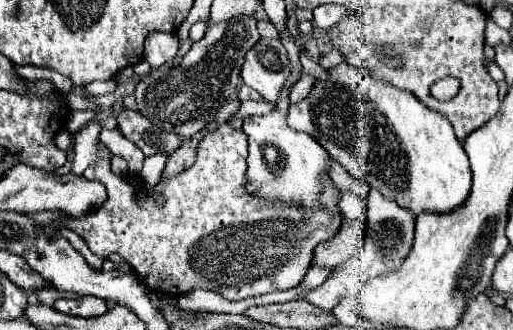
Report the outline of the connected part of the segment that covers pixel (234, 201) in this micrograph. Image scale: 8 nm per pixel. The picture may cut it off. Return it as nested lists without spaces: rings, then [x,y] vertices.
[[[230,124],[220,126],[214,134],[208,134],[200,142],[196,150],[196,160],[190,168],[182,170],[172,178],[162,178],[150,192],[140,184],[140,180],[130,180],[128,176],[114,174],[110,170],[110,158],[113,154],[100,142],[98,148],[101,160],[96,166],[90,166],[86,170],[86,180],[100,180],[108,190],[108,198],[102,206],[90,210],[88,214],[82,214],[72,220],[62,218],[50,222],[50,236],[58,234],[58,224],[62,224],[72,232],[82,234],[82,240],[88,244],[88,248],[102,260],[106,260],[112,252],[118,252],[126,258],[134,274],[138,274],[138,280],[158,294],[180,296],[194,288],[202,288],[218,292],[226,300],[238,302],[274,290],[290,290],[298,286],[304,274],[308,272],[314,246],[332,238],[342,222],[342,216],[336,206],[340,200],[340,192],[330,180],[324,180],[324,208],[312,214],[300,208],[288,208],[276,202],[272,204],[250,196],[244,188],[248,156],[246,134],[242,130],[232,130]]]

